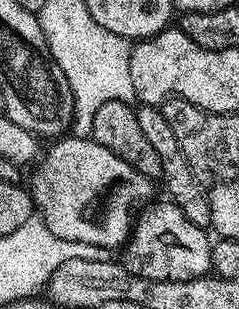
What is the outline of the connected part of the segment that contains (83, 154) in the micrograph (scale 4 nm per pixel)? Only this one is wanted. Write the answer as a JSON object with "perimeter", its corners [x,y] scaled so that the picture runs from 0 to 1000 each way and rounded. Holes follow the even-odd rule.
{"perimeter":[[[297,430],[218,463],[230,466],[201,489],[192,479],[142,544],[138,641],[197,738],[272,780],[452,806],[510,803],[548,764],[573,676],[636,641],[636,583],[377,443]],[[481,592],[498,592],[498,621],[469,657],[444,657],[448,628],[477,612]]]}

